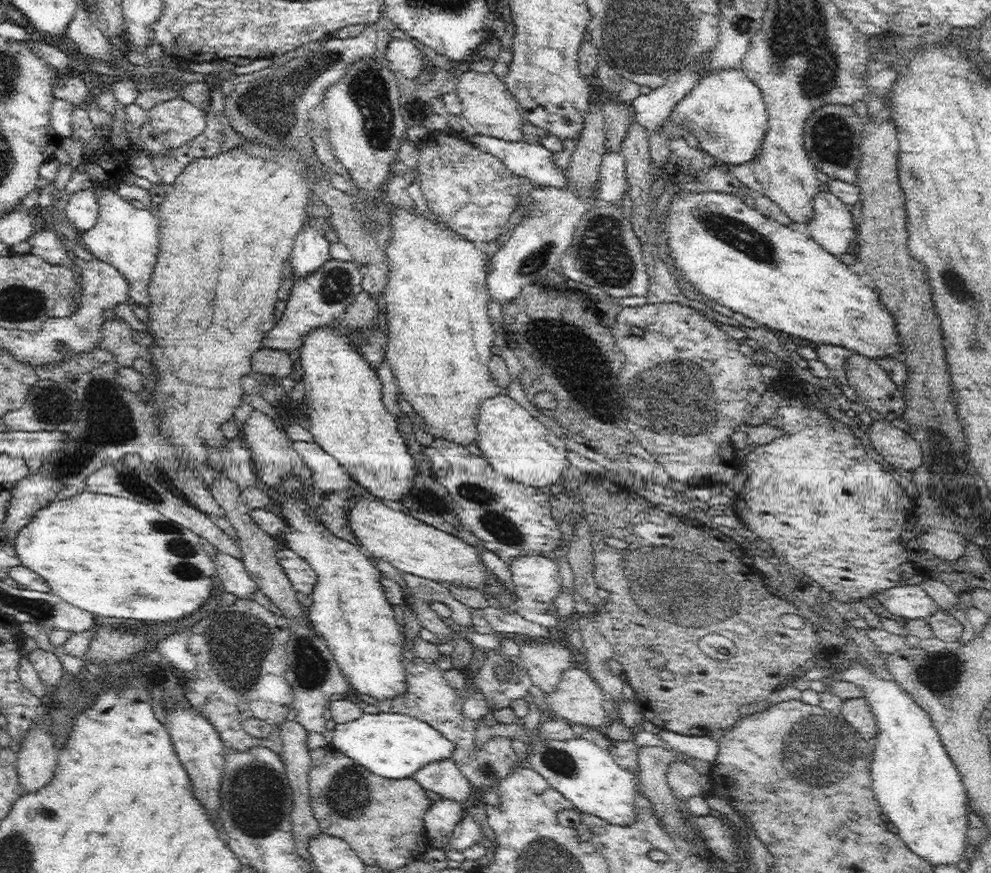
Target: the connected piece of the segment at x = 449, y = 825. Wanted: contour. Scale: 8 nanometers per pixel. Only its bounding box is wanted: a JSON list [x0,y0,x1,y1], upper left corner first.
[424,796,467,850]

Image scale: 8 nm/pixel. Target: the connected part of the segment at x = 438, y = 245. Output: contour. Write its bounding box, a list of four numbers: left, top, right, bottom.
[383,203,503,449]

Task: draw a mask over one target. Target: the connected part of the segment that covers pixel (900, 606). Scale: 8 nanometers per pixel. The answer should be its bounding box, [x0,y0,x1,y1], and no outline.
[876,584,938,619]

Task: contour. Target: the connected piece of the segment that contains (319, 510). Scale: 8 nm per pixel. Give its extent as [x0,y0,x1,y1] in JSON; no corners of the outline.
[314,484,365,545]

